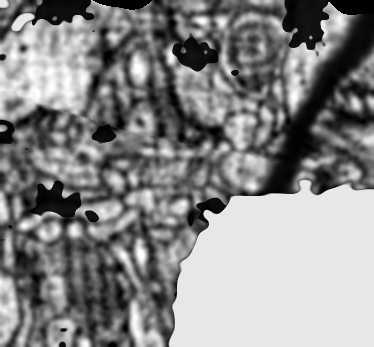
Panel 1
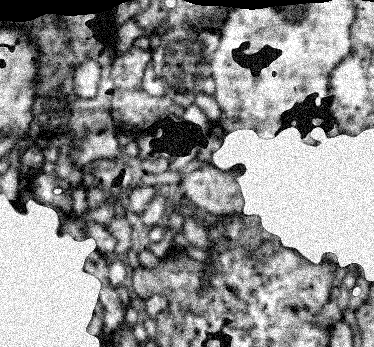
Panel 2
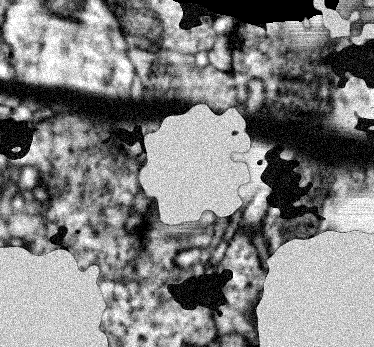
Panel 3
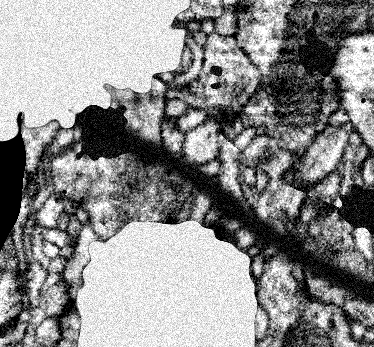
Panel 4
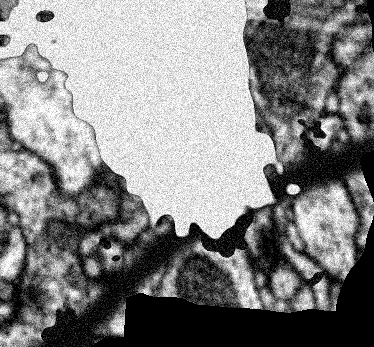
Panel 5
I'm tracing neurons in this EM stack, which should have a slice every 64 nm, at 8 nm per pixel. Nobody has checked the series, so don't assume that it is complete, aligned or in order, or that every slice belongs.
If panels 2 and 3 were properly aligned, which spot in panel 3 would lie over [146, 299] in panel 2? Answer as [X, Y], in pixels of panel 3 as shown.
[202, 254]

